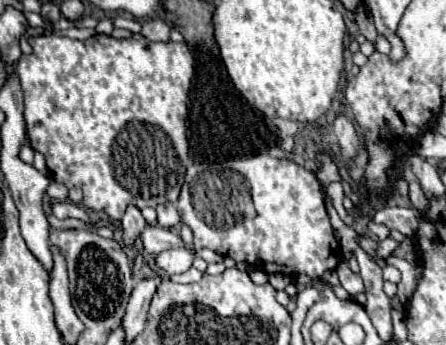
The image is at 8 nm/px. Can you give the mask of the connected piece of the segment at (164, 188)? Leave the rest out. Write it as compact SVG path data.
M42 34L42 36L34 36L30 38L30 44L34 48L32 56L22 56L18 62L18 80L22 84L24 90L24 120L26 120L26 132L28 132L28 140L30 146L40 152L46 158L46 166L52 174L52 178L60 184L64 184L66 188L78 186L84 192L84 200L82 204L90 210L96 212L106 212L110 220L120 220L124 216L124 210L128 204L136 204L138 208L146 208L146 206L158 206L162 202L176 202L180 188L182 188L182 180L186 174L186 166L190 160L188 154L188 138L186 138L186 116L188 116L188 92L190 92L190 82L194 76L194 58L188 50L188 46L176 44L176 42L150 42L146 40L142 34L132 34L126 40L116 40L112 36L104 36L104 34L94 34L88 40L72 40L60 34Z

